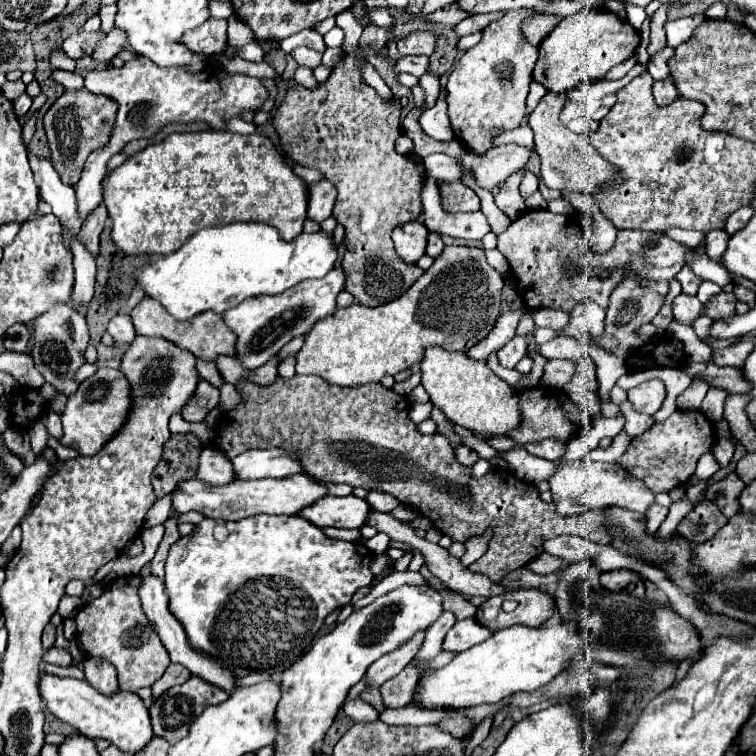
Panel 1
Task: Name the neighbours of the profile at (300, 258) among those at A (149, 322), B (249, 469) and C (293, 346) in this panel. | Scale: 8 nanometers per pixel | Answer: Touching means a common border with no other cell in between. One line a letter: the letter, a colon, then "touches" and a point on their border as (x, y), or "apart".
A: touches (173, 315)
B: apart
C: apart

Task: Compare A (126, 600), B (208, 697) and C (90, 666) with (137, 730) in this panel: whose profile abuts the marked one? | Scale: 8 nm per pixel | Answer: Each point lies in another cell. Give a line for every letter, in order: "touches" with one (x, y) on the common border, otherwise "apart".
A: touches (128, 691)
B: touches (150, 722)
C: touches (99, 691)

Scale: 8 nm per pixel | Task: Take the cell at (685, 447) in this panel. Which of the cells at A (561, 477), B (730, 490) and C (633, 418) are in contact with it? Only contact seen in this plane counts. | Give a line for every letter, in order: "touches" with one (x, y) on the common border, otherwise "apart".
A: touches (636, 477)
B: apart
C: touches (644, 431)

